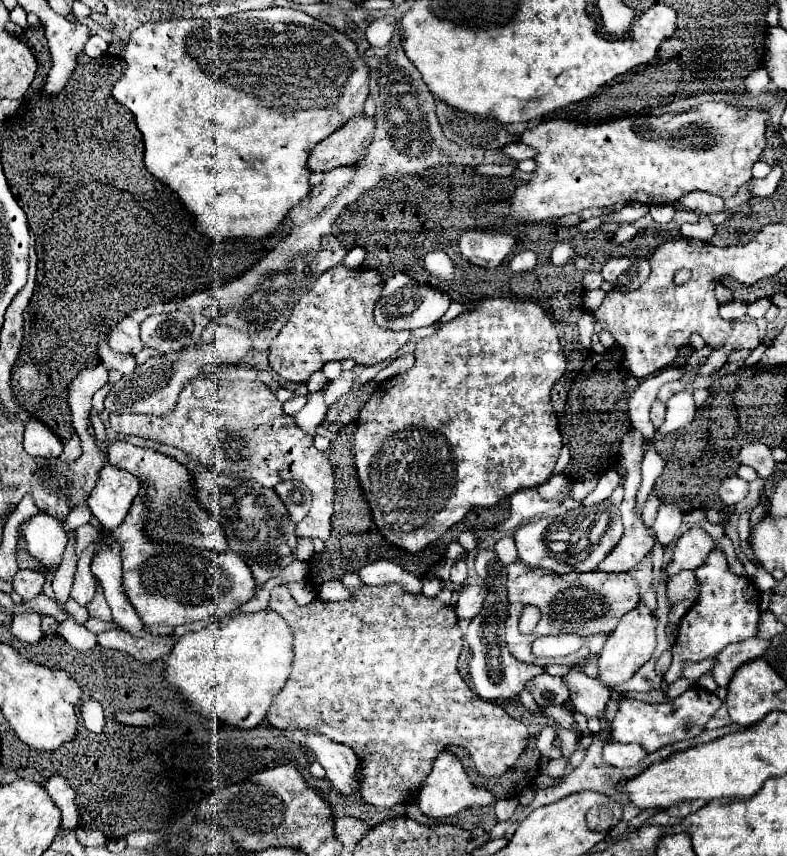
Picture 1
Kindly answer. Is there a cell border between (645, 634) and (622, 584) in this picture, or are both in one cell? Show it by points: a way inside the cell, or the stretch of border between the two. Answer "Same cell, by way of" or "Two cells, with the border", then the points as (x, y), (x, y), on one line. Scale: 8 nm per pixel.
Two cells, with the border (609, 634), (615, 631), (621, 617), (641, 602)

